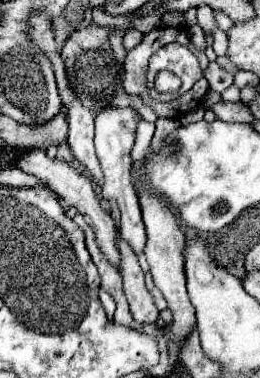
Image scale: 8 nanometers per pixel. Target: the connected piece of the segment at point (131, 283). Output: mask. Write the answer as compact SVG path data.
M119 238L119 250L121 250L121 276L123 276L123 292L129 300L131 314L135 322L139 324L155 324L159 318L159 310L153 302L153 296L145 288L143 272L137 262L137 254L131 250L131 246Z

